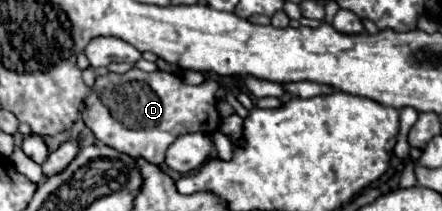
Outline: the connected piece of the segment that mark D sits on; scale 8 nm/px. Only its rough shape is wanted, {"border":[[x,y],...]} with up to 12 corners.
{"border":[[137,67],[97,77],[97,141],[161,165],[185,133],[219,127],[209,79]]}

